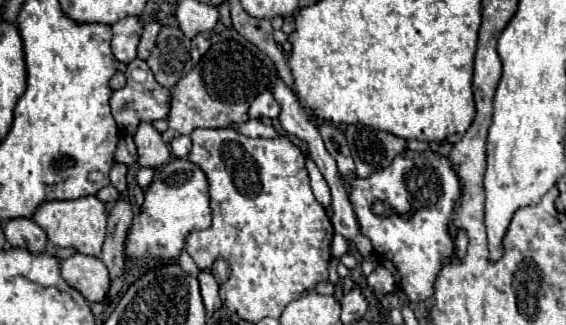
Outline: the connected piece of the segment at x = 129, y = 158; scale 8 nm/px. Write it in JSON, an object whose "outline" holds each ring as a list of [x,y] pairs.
{"outline":[[[124,135],[120,137],[118,141],[118,147],[116,147],[116,153],[114,153],[114,161],[116,163],[124,163],[124,165],[136,165],[138,163],[138,155],[134,153],[136,147],[132,145],[132,137],[130,135]]]}

